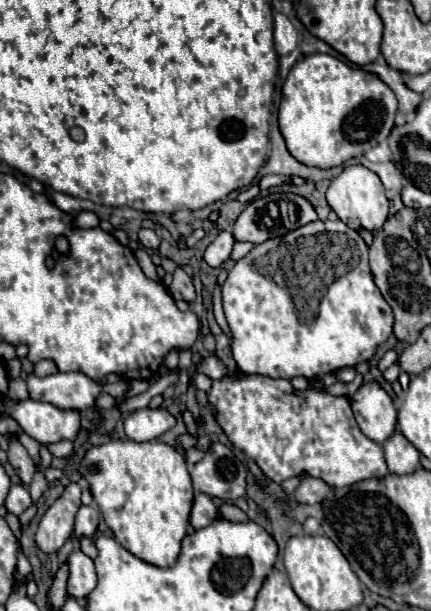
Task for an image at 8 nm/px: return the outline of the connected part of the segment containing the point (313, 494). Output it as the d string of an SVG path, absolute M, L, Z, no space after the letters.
M307 477L299 489L295 491L295 499L299 503L321 503L325 497L329 497L331 487L317 477Z

